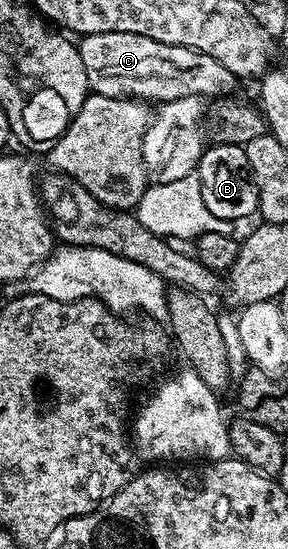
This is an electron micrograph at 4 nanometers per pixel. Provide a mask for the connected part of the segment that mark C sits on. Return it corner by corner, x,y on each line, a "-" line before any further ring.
97,32
82,36
77,41
80,62
84,62
84,74
88,74
88,86
95,96
108,98
133,98
143,102
165,102
176,98
200,96
218,98
230,94
239,77
220,66
216,58
184,46
172,46
127,32

